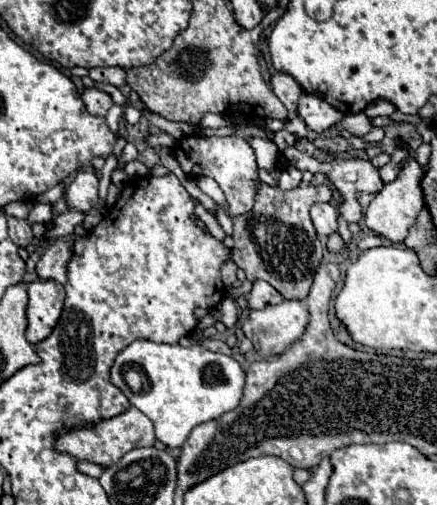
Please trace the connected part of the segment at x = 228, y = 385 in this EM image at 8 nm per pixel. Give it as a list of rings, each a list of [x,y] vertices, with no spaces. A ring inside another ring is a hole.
[[[138,339],[130,343],[120,355],[116,355],[114,365],[110,369],[112,385],[116,385],[134,405],[140,409],[156,429],[156,439],[160,439],[166,447],[182,447],[186,437],[190,435],[192,427],[218,419],[226,411],[232,411],[242,397],[244,387],[244,371],[240,363],[228,355],[212,353],[200,343],[192,343],[188,347],[182,345],[170,345],[170,343],[154,343],[148,339]],[[212,365],[214,369],[214,383],[208,385],[204,381],[204,367]],[[138,367],[146,375],[148,389],[142,389],[140,393],[130,391],[130,387],[124,381],[124,371]]]

